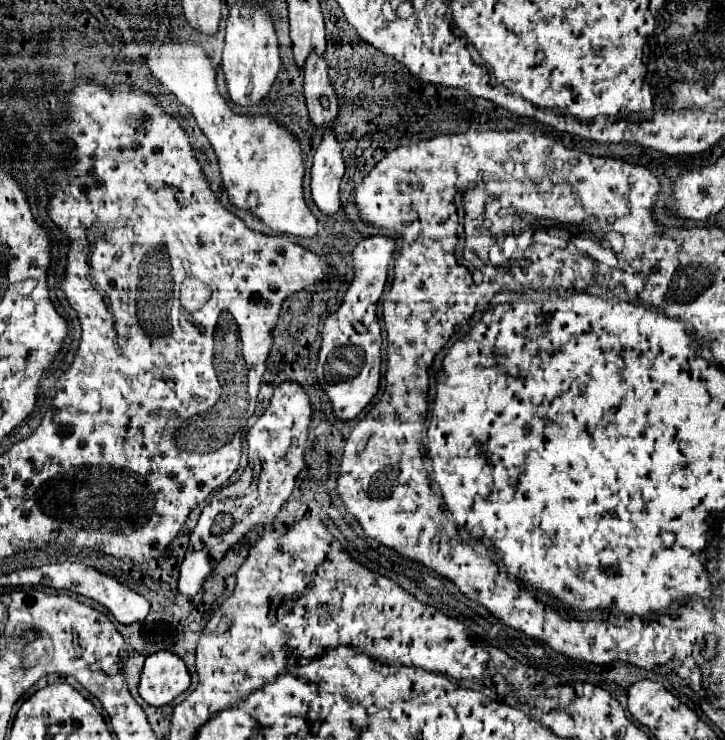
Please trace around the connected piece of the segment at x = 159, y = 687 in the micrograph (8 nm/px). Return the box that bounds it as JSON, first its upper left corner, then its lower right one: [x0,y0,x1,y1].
[138,651,190,705]

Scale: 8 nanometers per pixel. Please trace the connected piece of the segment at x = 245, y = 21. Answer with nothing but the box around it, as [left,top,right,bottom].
[222,7,280,107]

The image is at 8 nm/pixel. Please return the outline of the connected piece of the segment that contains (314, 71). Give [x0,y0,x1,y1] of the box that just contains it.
[304,57,338,129]

